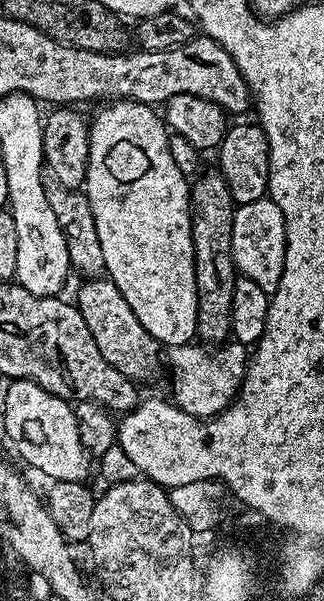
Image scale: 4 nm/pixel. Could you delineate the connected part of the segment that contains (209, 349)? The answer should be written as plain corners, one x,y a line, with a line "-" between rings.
238,341
216,345
190,342
168,348
165,359
169,361
171,373
172,402
194,420
215,418
230,407
238,395
245,378
248,357
248,346

